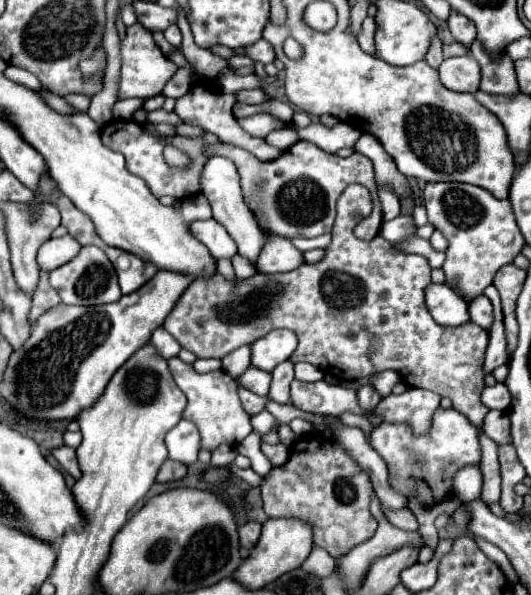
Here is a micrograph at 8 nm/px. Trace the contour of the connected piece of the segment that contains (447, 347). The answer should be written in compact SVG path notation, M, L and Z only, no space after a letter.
M358 184L348 186L348 188L344 190L344 196L340 196L340 200L338 200L338 218L336 218L336 224L334 224L334 230L332 230L332 244L326 248L326 256L320 260L320 264L302 264L300 268L296 268L296 270L292 270L292 272L286 272L286 274L262 274L262 272L258 272L258 274L254 274L252 278L234 280L234 282L224 280L220 274L216 274L216 276L210 278L210 280L202 280L202 278L200 278L200 280L194 280L194 282L184 290L184 294L178 298L176 306L172 308L172 312L168 314L168 318L166 318L166 322L164 322L164 328L180 342L182 348L194 352L198 358L224 358L224 356L230 354L232 350L236 350L236 348L240 348L240 346L244 346L244 344L256 342L258 338L266 336L266 334L268 334L270 330L274 330L274 328L288 328L288 330L294 330L296 336L298 336L298 340L300 340L296 352L292 354L292 362L310 362L310 364L318 366L320 370L324 370L324 372L328 372L328 374L332 374L332 376L338 376L338 380L358 380L358 378L370 376L370 374L374 374L374 372L382 372L382 370L392 368L392 370L396 370L396 372L402 376L402 380L404 380L408 386L432 390L432 392L436 392L436 394L440 394L440 396L450 398L450 400L452 400L452 406L454 406L458 412L462 412L462 414L480 430L480 446L482 446L480 468L482 468L482 474L484 474L484 486L482 486L482 496L480 496L480 498L482 498L486 504L496 502L496 500L500 498L498 444L496 444L494 440L490 440L490 438L484 434L484 428L482 428L482 426L484 426L484 418L486 418L486 414L488 414L490 410L488 410L488 408L482 404L482 400L480 400L482 390L484 390L484 372L480 370L480 362L484 360L484 350L486 350L486 344L488 344L488 334L486 334L486 330L482 330L482 328L480 328L478 324L474 324L474 322L466 322L466 324L454 326L454 328L442 326L442 324L436 324L436 322L434 322L434 318L430 316L430 312L428 312L428 308L426 308L426 304L424 304L424 288L430 284L430 270L432 270L430 264L428 264L428 260L426 260L424 256L418 256L418 254L398 254L398 252L394 252L392 246L390 246L390 242L384 240L382 236L376 236L376 238L372 238L370 242L366 242L366 240L360 240L360 238L356 238L356 236L352 234L352 228L354 228L360 220L364 220L370 212L372 212L372 200L370 200L368 190L366 190L364 186L358 186Z

